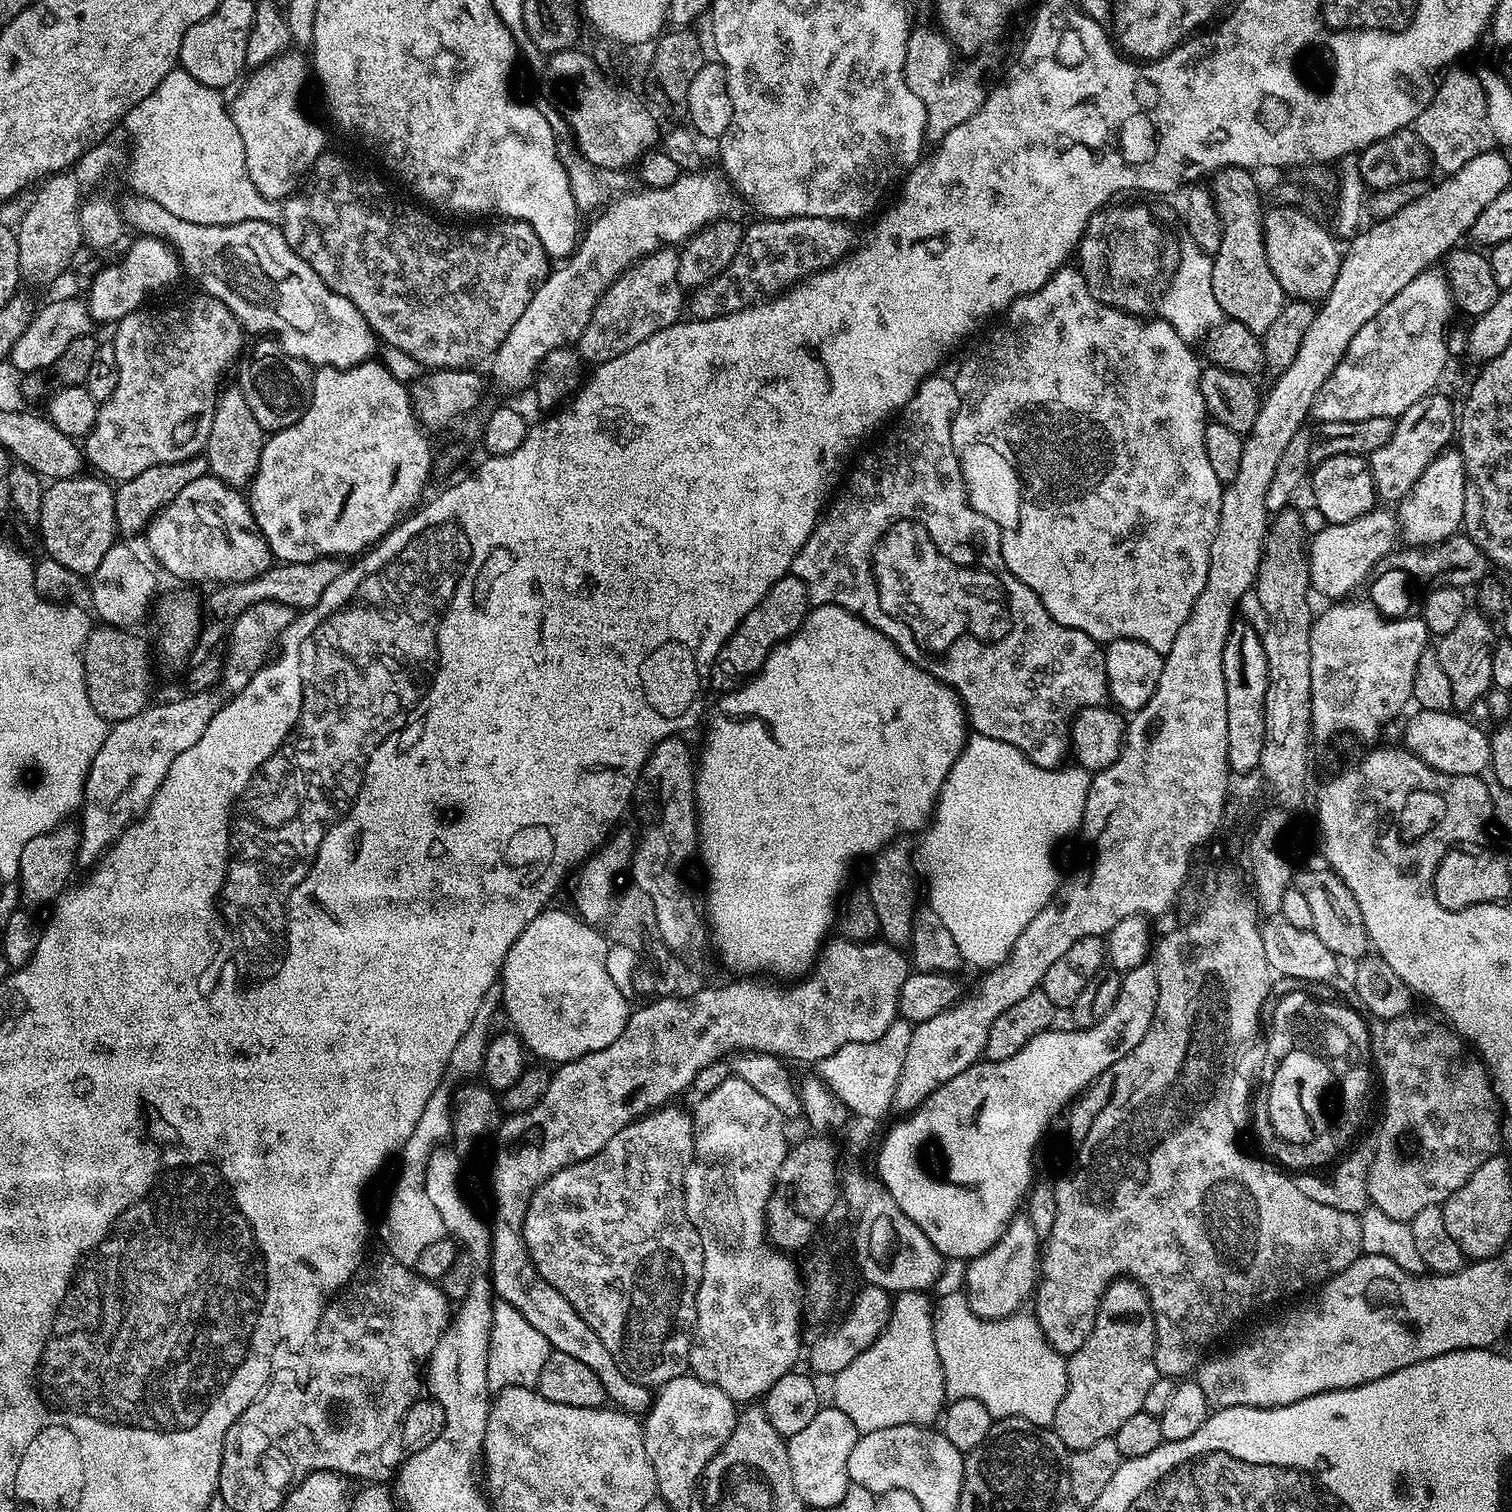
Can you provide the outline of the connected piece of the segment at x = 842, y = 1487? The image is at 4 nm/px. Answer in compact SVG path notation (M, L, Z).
M824 1406L799 1434L787 1437L794 1490L798 1490L798 1498L809 1509L834 1506L834 1502L842 1502L842 1498L846 1498L846 1490L850 1487L846 1462L850 1458L850 1450L854 1450L854 1442L858 1442L861 1435L854 1422L842 1414L842 1410Z

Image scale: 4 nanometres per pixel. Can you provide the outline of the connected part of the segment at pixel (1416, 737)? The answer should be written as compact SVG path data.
M1416 710L1404 728L1403 747L1422 758L1432 768L1451 776L1480 776L1491 765L1491 742L1489 733L1471 724L1467 715L1450 712L1426 712Z

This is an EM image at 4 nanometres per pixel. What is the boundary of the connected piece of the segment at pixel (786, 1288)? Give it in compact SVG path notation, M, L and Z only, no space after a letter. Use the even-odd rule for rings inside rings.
M730 1075L728 1080L722 1083L716 1090L701 1095L696 1101L696 1109L691 1109L692 1117L692 1141L694 1150L692 1151L692 1163L688 1165L684 1173L684 1186L682 1189L682 1212L688 1217L688 1221L698 1230L698 1238L702 1238L702 1278L698 1286L696 1295L696 1326L694 1329L694 1343L688 1352L688 1368L691 1375L696 1376L702 1382L710 1382L718 1386L732 1400L737 1402L756 1402L763 1397L764 1393L778 1382L788 1372L797 1367L796 1359L801 1359L802 1344L800 1348L800 1316L802 1320L802 1305L804 1304L804 1281L802 1279L802 1268L799 1263L795 1264L791 1255L772 1247L766 1235L766 1221L768 1218L768 1200L774 1195L777 1187L780 1167L786 1158L790 1147L790 1139L784 1133L786 1118L774 1106L774 1102L769 1102L754 1090L754 1086L749 1086L747 1082L742 1082L742 1078Z

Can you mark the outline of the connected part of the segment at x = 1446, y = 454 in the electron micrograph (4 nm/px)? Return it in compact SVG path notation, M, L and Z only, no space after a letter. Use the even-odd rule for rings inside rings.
M1445 450L1434 458L1434 462L1430 462L1430 466L1426 466L1422 478L1418 478L1404 499L1399 501L1398 532L1403 543L1427 546L1457 535L1464 523L1465 506L1464 459L1458 450Z

